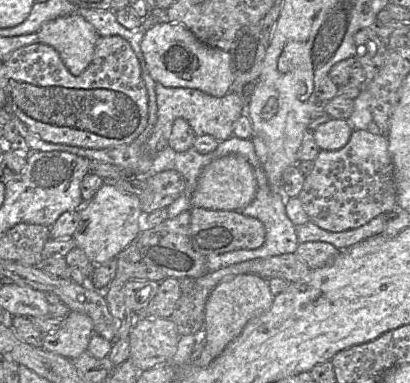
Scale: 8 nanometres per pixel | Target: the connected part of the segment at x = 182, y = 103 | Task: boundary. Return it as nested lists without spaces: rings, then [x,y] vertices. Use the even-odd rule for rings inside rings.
[[[156,83],[157,121],[146,141],[147,154],[156,156],[168,145],[172,126],[177,118],[186,120],[196,136],[210,135],[218,141],[226,141],[233,136],[233,125],[240,116],[248,117],[248,103],[237,93],[228,92],[223,97],[214,97],[197,89],[165,87]]]

